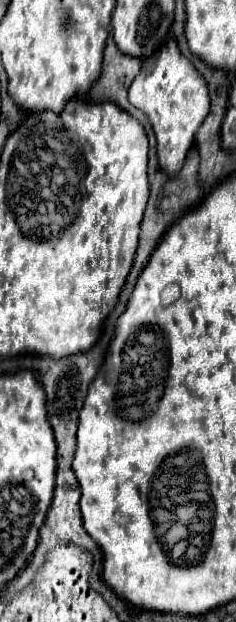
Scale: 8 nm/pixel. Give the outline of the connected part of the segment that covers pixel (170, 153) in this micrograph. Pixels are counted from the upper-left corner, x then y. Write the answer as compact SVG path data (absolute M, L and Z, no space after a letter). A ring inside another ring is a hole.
M169 38L163 46L159 46L159 50L151 56L145 58L141 64L141 72L137 74L137 78L133 80L133 84L129 86L129 102L139 108L141 112L145 112L145 116L149 118L155 138L157 138L157 158L159 158L159 168L163 172L167 172L169 176L175 176L183 162L185 156L189 152L189 148L193 146L193 136L199 130L199 126L203 124L205 116L209 114L209 94L207 94L207 86L203 76L195 70L195 66L179 52L177 42L173 38Z

